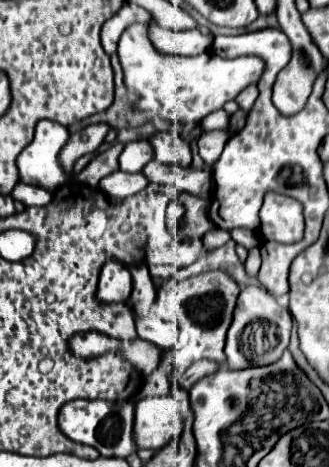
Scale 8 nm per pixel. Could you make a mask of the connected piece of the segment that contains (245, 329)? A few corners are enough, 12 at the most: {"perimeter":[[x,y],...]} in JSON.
{"perimeter":[[256,285],[242,289],[228,367],[274,363],[292,317]]}

